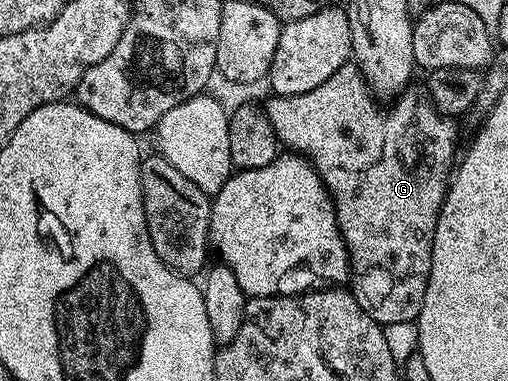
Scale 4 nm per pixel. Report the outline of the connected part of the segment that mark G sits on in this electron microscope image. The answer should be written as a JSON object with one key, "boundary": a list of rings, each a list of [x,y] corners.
{"boundary":[[[348,64],[346,66],[342,66],[341,68],[337,68],[337,72],[333,72],[333,76],[329,76],[329,80],[325,80],[325,84],[317,84],[317,88],[309,88],[309,92],[301,92],[297,96],[285,96],[284,94],[275,94],[271,96],[271,99],[265,103],[265,109],[267,111],[267,115],[269,116],[269,120],[273,124],[273,132],[277,132],[277,136],[279,137],[280,143],[288,151],[294,152],[296,154],[301,154],[305,158],[311,159],[311,163],[313,164],[313,168],[315,171],[321,176],[321,180],[325,184],[325,188],[331,194],[331,202],[335,205],[335,215],[337,216],[337,224],[339,225],[339,231],[341,232],[341,236],[345,240],[345,244],[347,245],[347,251],[349,252],[349,260],[351,261],[351,272],[349,275],[349,289],[351,295],[355,297],[357,300],[357,304],[361,304],[361,308],[365,311],[369,316],[373,316],[373,320],[379,323],[380,326],[385,326],[394,323],[400,323],[402,321],[411,321],[414,322],[418,319],[419,313],[421,312],[421,308],[425,304],[425,288],[429,284],[429,272],[431,271],[431,257],[433,256],[433,236],[435,235],[435,229],[437,228],[437,220],[439,219],[439,213],[441,212],[441,208],[443,207],[443,201],[445,200],[445,196],[447,195],[447,187],[453,177],[453,167],[457,162],[457,154],[455,158],[455,145],[459,142],[459,130],[455,125],[457,125],[456,119],[449,118],[447,115],[443,114],[439,111],[437,107],[433,104],[433,100],[429,95],[427,95],[426,89],[419,88],[419,90],[415,90],[416,88],[408,88],[403,91],[402,94],[398,95],[394,99],[393,104],[395,106],[391,106],[388,110],[382,110],[379,105],[381,105],[380,99],[376,97],[376,95],[372,94],[371,87],[368,86],[365,79],[363,79],[363,73],[359,71],[358,66],[354,64]]]}

